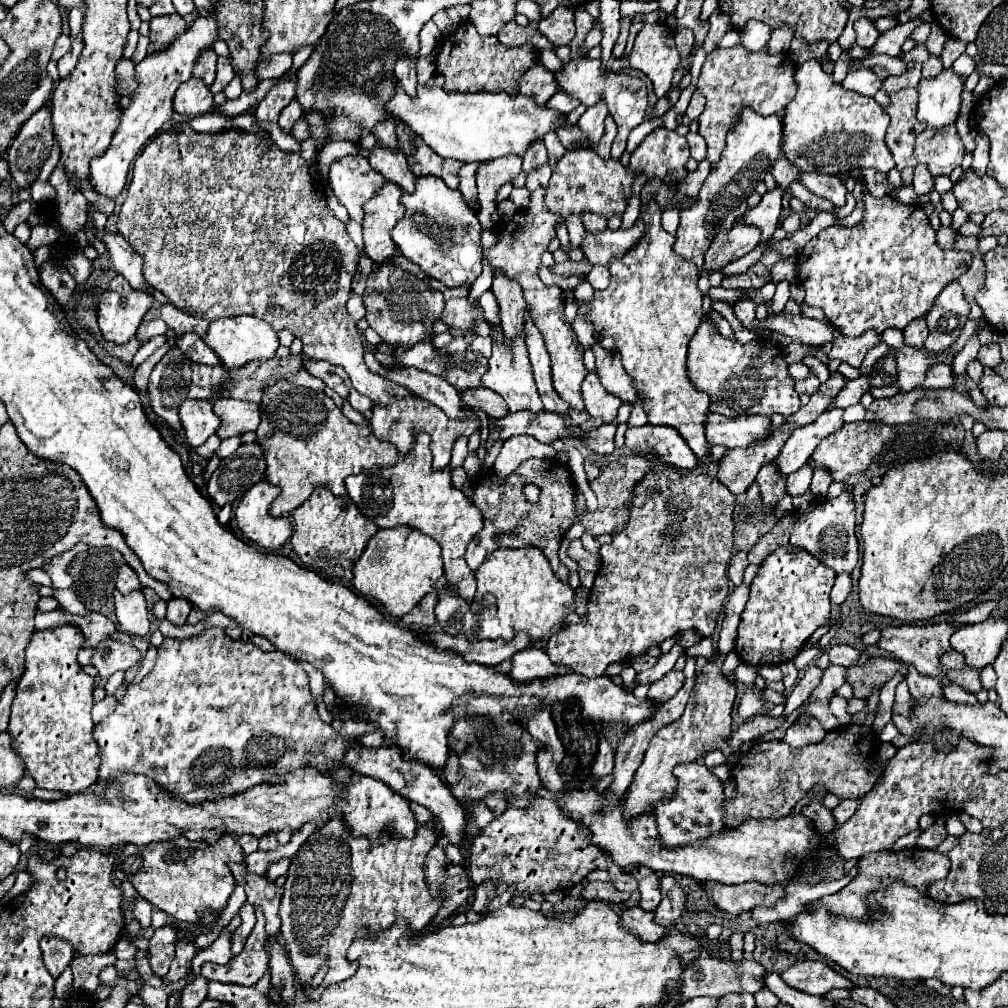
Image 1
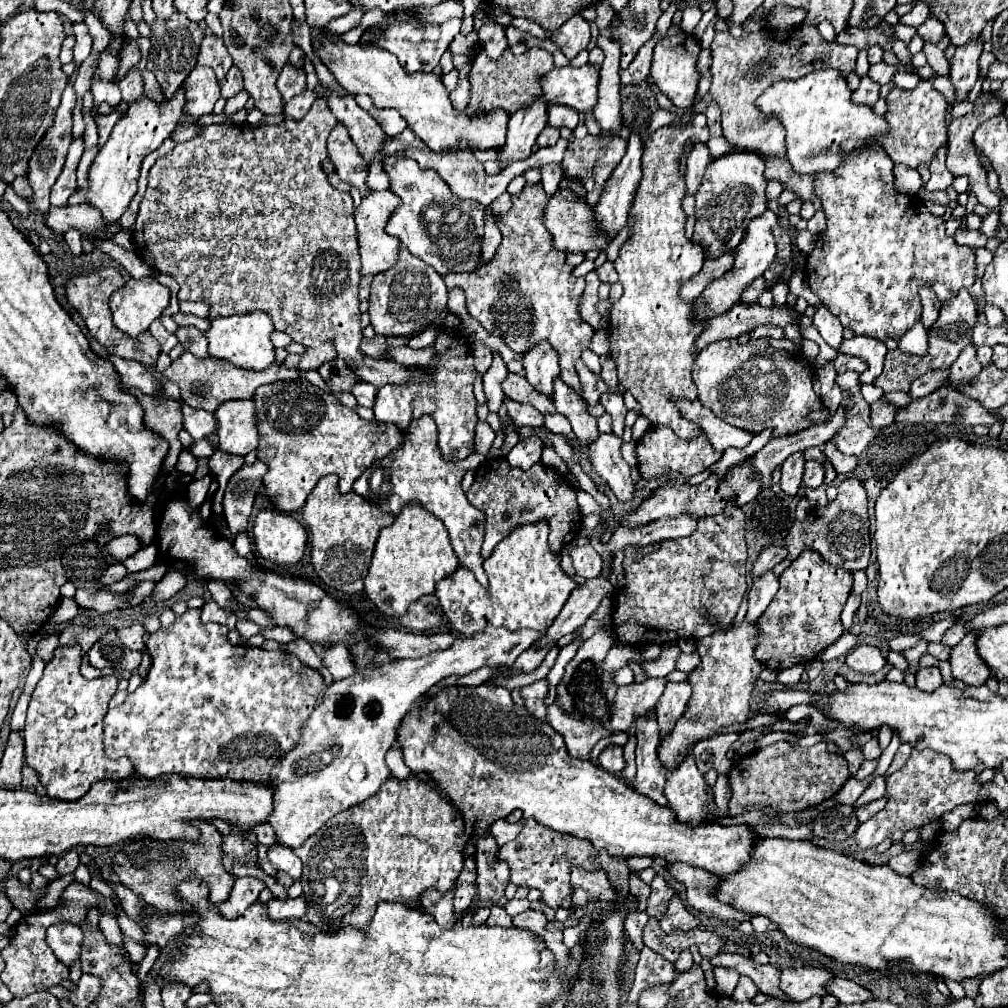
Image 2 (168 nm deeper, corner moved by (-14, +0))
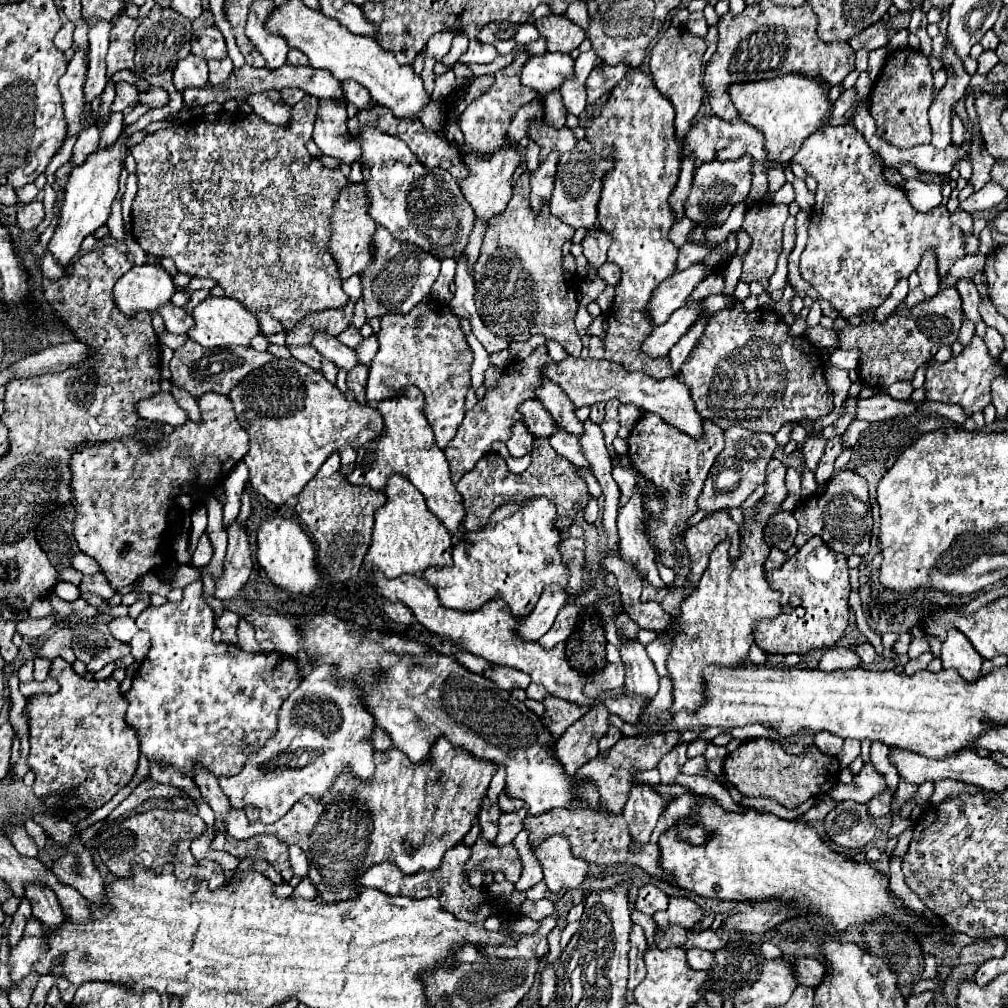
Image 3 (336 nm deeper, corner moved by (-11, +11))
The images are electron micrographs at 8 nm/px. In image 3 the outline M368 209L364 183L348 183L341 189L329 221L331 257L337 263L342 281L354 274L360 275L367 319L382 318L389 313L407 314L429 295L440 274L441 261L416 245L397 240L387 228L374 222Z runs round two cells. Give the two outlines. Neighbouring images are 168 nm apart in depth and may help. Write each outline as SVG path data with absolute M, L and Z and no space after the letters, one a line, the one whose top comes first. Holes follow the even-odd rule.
M348 183L341 189L335 200L333 215L329 221L329 251L335 259L342 281L348 280L354 274L360 275L371 265L372 236L377 229L377 223L368 214L369 198L364 183Z
M377 225L372 236L371 265L360 274L362 286L362 302L368 318L384 314L407 314L416 304L429 295L436 278L439 276L441 261L433 254L419 249L409 242L397 240L384 226Z

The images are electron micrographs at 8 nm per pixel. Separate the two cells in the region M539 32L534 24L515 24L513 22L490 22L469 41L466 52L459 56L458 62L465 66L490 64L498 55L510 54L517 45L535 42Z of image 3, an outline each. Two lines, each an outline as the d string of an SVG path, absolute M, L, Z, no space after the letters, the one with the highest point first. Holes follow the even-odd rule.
M490 22L477 34L477 41L494 45L498 55L510 54L517 45L535 42L539 32L534 24L515 24L513 22Z
M473 38L469 41L466 52L459 56L458 62L465 66L473 64L490 64L498 56L494 45L484 44Z

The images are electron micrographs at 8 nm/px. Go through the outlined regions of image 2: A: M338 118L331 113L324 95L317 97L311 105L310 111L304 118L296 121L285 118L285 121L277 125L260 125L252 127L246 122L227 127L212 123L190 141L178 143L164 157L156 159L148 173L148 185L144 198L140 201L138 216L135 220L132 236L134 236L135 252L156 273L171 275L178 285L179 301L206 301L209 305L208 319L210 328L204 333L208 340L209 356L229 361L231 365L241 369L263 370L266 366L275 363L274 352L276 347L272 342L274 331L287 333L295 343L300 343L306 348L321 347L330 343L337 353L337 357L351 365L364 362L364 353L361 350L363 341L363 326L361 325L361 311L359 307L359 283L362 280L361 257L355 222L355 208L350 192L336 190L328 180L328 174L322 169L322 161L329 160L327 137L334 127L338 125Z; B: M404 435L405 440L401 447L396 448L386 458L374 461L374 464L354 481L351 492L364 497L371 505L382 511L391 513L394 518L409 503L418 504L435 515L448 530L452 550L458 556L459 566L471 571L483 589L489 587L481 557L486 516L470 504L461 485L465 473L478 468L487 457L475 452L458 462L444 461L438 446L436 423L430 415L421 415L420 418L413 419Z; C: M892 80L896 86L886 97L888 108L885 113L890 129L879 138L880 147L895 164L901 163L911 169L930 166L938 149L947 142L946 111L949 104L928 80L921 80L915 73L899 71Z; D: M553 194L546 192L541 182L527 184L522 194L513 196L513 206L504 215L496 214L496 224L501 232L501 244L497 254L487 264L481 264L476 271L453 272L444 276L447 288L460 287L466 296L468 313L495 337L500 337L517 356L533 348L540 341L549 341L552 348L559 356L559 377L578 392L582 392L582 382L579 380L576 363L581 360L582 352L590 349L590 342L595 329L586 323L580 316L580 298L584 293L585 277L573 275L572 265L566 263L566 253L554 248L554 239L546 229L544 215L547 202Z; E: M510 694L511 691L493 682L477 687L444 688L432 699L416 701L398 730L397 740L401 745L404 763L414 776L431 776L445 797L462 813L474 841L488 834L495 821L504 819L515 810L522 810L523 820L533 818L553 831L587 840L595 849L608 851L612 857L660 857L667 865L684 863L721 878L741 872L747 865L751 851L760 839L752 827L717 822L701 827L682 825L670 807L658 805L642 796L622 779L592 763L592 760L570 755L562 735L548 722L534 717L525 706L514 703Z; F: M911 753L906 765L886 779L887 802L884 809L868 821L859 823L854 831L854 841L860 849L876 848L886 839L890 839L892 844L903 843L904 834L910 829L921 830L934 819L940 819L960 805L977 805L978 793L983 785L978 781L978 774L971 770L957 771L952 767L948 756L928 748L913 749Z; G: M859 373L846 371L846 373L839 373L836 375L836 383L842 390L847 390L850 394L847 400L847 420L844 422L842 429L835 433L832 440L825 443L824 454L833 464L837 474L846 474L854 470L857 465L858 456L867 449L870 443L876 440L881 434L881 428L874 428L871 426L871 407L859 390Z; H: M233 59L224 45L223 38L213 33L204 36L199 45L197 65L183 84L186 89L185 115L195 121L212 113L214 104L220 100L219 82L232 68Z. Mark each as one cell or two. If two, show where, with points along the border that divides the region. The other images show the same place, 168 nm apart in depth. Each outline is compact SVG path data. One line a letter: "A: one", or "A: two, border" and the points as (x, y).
A: two, border (211, 322), (218, 316), (261, 310), (269, 316), (275, 329)
B: one
C: two, border (922, 80), (916, 86), (909, 89), (895, 86)
D: one
E: one
F: one
G: two, border (832, 440), (834, 445), (844, 454), (857, 457)
H: two, border (197, 64), (209, 66), (219, 81)

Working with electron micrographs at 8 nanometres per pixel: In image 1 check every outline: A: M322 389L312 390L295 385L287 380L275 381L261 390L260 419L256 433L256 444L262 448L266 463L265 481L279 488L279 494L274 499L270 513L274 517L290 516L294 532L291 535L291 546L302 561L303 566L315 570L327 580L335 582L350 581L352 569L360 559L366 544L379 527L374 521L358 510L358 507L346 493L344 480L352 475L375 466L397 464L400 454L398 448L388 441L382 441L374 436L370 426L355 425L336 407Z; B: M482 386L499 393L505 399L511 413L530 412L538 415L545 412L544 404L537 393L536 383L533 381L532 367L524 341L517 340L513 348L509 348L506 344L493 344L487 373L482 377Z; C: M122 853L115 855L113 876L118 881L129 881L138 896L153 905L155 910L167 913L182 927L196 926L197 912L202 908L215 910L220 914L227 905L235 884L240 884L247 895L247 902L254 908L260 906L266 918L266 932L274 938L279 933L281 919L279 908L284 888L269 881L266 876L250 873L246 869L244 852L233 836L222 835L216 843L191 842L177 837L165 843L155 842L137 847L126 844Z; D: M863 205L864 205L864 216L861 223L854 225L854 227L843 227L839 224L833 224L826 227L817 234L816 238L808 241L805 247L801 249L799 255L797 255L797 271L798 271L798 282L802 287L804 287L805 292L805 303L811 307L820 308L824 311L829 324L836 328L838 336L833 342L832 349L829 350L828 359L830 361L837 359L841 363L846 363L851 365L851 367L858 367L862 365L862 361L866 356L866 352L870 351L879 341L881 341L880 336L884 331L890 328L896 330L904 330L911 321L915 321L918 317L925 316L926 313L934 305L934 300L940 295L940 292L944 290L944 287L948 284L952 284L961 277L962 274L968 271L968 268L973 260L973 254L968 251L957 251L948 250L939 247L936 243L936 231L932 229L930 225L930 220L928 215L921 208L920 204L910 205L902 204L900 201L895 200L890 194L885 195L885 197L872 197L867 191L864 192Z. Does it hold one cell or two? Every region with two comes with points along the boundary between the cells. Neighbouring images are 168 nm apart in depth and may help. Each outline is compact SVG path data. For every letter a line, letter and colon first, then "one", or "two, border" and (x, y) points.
A: two, border (346, 495), (333, 494), (325, 486), (317, 485), (290, 515)
B: one
C: two, border (244, 864), (233, 861), (227, 864), (227, 868), (236, 882)
D: two, border (838, 334), (860, 336), (864, 332), (872, 330), (879, 337)

